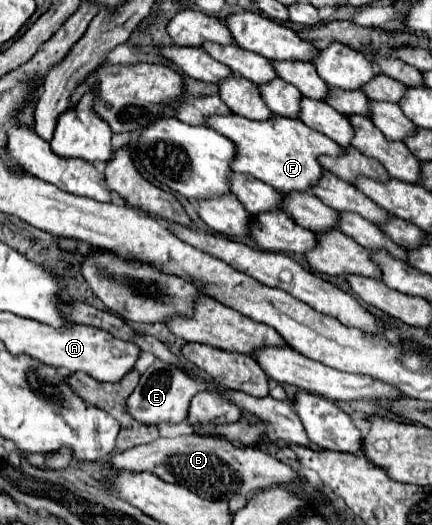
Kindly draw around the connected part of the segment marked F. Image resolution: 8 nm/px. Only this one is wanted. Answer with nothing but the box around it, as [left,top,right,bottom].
[208,115,344,195]

